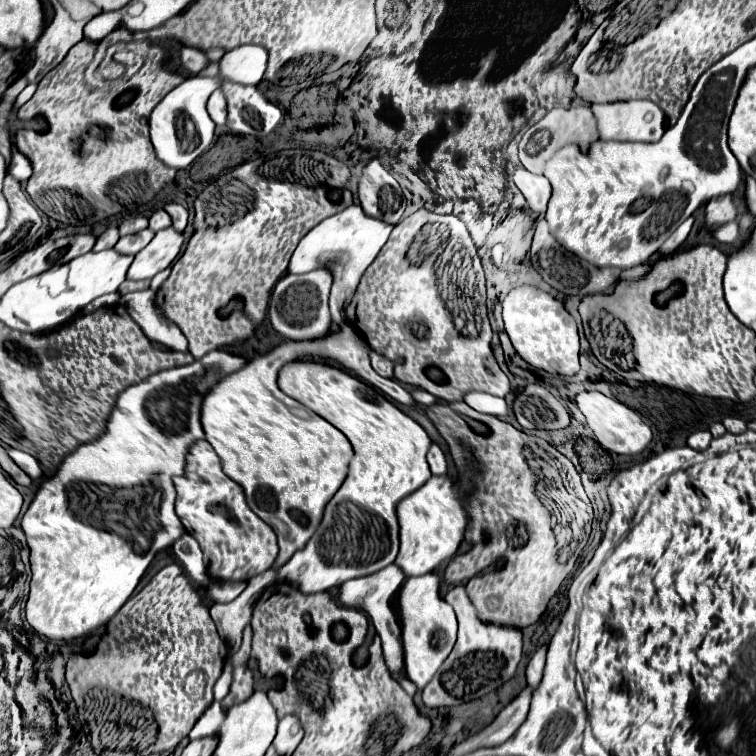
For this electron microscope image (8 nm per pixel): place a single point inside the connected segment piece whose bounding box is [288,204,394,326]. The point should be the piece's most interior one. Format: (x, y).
(347, 243)

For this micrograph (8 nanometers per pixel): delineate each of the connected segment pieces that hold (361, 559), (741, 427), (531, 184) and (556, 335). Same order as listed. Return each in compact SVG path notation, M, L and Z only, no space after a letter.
M292 360L282 366L278 386L330 424L334 424L354 446L354 458L340 490L326 506L324 520L308 544L276 568L278 582L285 582L302 594L326 592L358 576L374 574L396 560L398 520L396 506L402 498L430 480L426 452L430 438L426 430L398 406L384 398L372 384L322 364Z
M726 416L726 418L722 420L722 424L724 424L726 430L732 432L732 434L742 434L742 432L746 432L746 422L744 422L742 418L736 418L736 416Z
M518 166L512 178L514 178L514 184L518 186L518 190L524 194L530 210L536 214L544 214L547 210L548 200L550 200L550 192L552 192L550 182L544 176L544 172L532 174L524 166Z
M534 286L514 288L502 302L506 334L512 340L516 352L534 368L546 370L550 374L574 376L580 370L578 364L578 330L574 318L566 312L564 304L552 298L548 292Z

